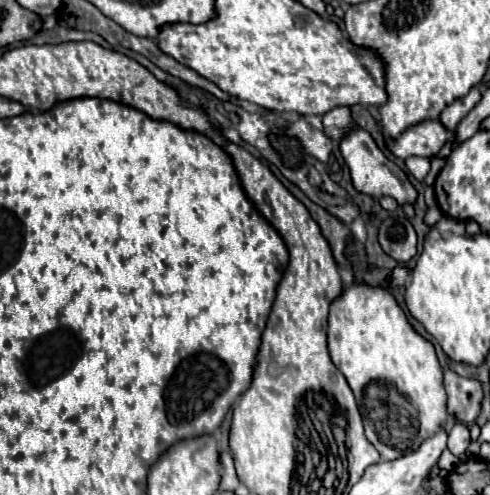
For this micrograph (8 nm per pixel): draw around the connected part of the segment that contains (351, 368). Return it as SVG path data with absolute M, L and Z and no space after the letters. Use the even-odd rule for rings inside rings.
M351 284L331 304L329 312L329 352L335 366L347 378L365 426L367 440L377 448L383 460L395 460L415 452L423 440L435 436L447 422L447 394L443 388L443 370L435 348L419 336L407 322L403 310L385 288Z

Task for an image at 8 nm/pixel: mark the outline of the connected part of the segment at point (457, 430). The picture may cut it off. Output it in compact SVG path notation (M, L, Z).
M455 424L453 430L449 432L449 450L459 456L467 450L471 438L469 438L469 428L465 424Z

